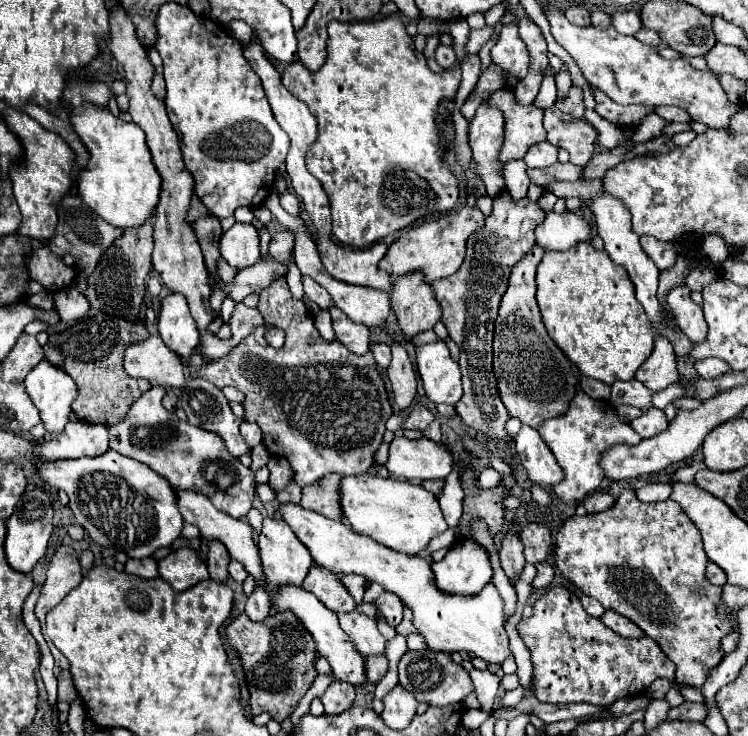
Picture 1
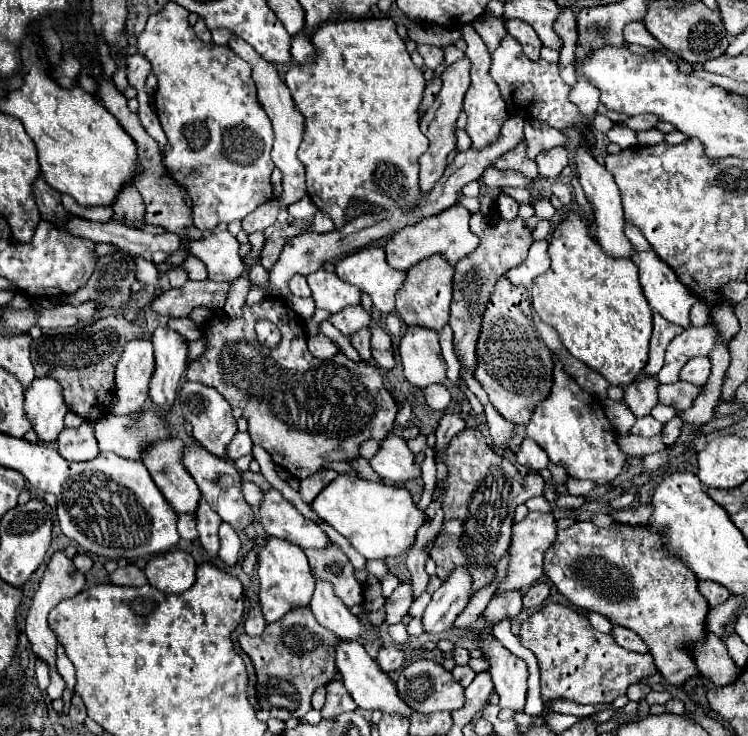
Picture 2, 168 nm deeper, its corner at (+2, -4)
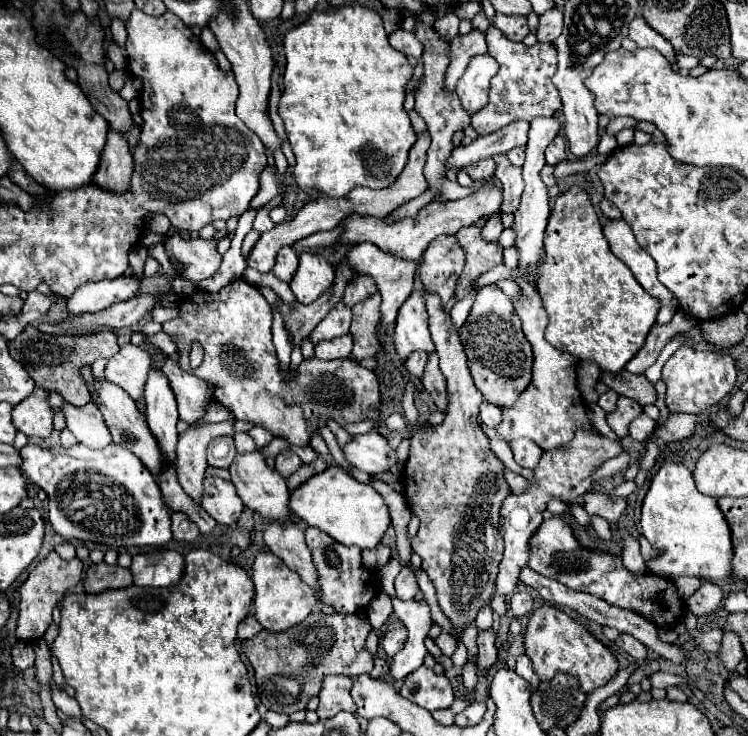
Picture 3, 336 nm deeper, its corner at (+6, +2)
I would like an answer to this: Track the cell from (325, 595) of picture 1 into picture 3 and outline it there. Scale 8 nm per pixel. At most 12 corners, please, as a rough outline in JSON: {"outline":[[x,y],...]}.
{"outline":[[323,530],[305,538],[323,602],[341,614],[365,610],[379,594],[361,550]]}

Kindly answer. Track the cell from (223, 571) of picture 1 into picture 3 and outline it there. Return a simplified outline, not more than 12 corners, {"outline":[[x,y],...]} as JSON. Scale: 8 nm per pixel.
{"outline":[[233,422],[179,434],[177,476],[189,498],[203,496],[205,450]]}

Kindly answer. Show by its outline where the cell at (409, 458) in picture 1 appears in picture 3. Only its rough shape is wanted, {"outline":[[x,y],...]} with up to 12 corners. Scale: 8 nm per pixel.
{"outline":[[379,432],[355,436],[345,458],[367,474],[389,472],[397,450]]}

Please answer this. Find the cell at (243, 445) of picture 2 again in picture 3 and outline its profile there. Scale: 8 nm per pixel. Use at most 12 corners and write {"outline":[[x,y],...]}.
{"outline":[[217,436],[207,448],[209,466],[229,468],[237,450],[233,436]]}

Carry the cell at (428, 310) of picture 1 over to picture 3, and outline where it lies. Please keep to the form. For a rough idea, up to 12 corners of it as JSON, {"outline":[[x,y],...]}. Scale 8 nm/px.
{"outline":[[455,236],[435,238],[417,278],[445,306],[465,266]]}

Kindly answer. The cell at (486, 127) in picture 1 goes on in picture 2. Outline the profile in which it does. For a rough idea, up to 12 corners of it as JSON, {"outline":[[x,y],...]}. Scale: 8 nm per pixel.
{"outline":[[471,24],[461,28],[471,60],[463,100],[473,148],[491,144],[509,118],[489,76],[491,54]]}

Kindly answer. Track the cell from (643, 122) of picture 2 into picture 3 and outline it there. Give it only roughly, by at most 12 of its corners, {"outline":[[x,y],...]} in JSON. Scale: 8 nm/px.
{"outline":[[613,118],[607,124],[609,134],[617,134],[623,128],[635,128],[633,118]]}

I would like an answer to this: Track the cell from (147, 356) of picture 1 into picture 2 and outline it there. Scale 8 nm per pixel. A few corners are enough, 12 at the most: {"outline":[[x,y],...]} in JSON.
{"outline":[[131,340],[115,370],[111,414],[141,410],[155,370],[149,340]]}

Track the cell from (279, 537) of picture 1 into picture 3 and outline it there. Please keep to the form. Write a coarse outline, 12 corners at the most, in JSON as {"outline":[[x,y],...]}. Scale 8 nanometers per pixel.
{"outline":[[271,552],[251,570],[255,618],[283,632],[317,608],[315,592]]}

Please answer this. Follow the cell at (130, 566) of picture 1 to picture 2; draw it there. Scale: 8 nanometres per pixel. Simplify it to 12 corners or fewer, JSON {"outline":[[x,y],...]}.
{"outline":[[129,564],[109,574],[117,586],[143,586],[143,570]]}

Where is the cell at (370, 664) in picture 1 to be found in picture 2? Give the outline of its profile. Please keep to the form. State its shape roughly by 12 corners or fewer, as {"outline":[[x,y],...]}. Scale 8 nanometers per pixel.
{"outline":[[383,646],[377,664],[383,672],[399,670],[405,662],[401,646]]}

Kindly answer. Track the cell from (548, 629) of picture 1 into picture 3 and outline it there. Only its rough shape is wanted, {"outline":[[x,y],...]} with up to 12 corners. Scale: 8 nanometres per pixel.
{"outline":[[563,610],[529,614],[525,654],[549,682],[571,674],[585,694],[619,670],[609,646]]}

